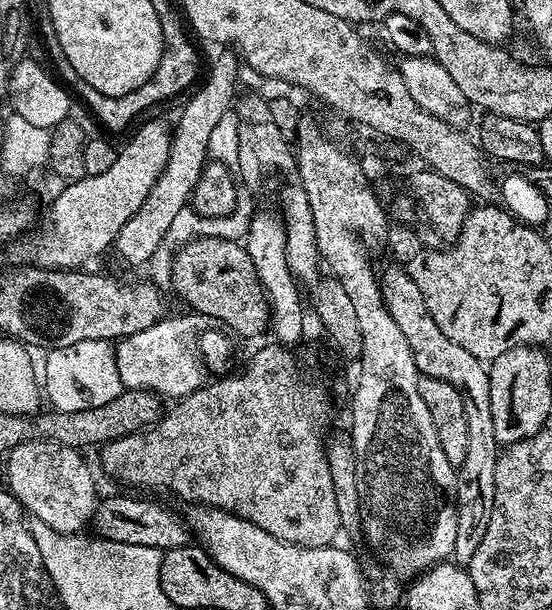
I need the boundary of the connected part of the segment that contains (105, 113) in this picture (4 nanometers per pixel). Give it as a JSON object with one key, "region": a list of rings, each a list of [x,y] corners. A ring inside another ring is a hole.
{"region":[[[163,28],[165,50],[159,59],[159,67],[155,67],[151,79],[143,83],[143,87],[131,91],[126,97],[90,96],[89,109],[97,116],[99,124],[106,125],[109,129],[125,129],[132,123],[133,117],[139,116],[144,109],[149,109],[152,105],[183,92],[192,83],[193,76],[197,73],[197,49],[185,38],[186,30],[182,29]]]}

